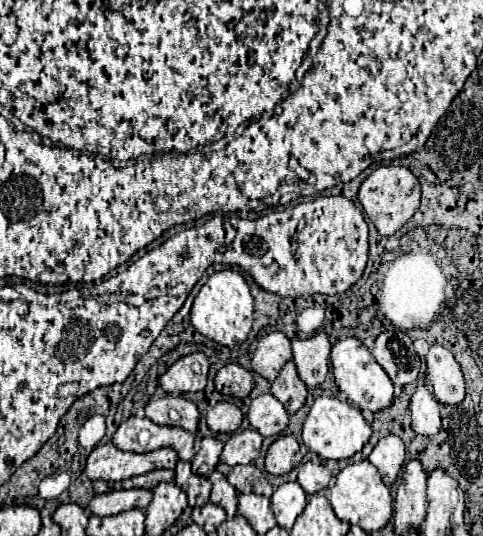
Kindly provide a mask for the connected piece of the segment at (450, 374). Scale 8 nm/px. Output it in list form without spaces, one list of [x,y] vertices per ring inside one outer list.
[[[433,345],[427,351],[427,379],[433,395],[441,405],[461,405],[465,399],[465,381],[459,363],[443,345]]]

